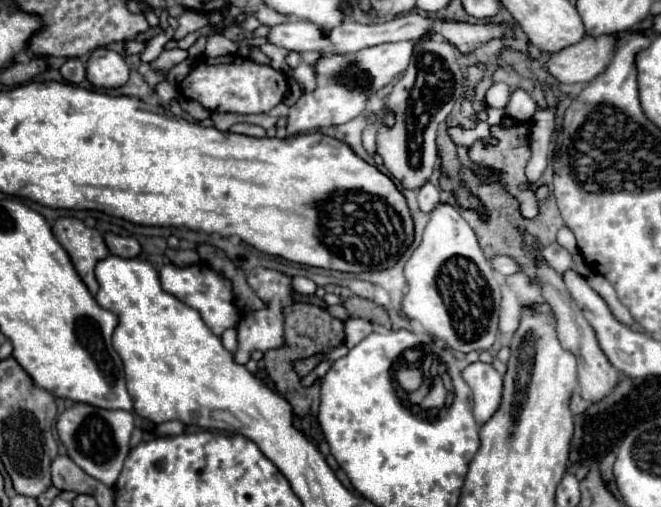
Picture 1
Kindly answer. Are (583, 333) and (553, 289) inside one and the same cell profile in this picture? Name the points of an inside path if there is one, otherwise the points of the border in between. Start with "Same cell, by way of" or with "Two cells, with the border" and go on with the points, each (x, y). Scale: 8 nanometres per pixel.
Same cell, by way of (570, 313)

